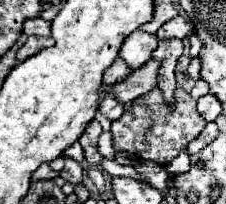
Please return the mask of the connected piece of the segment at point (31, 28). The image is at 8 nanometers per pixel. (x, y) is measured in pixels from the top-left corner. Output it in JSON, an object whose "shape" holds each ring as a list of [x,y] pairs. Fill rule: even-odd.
{"shape":[[[27,18],[23,22],[23,32],[27,36],[31,36],[31,34],[35,34],[35,36],[49,36],[51,22],[45,22],[43,18]]]}

